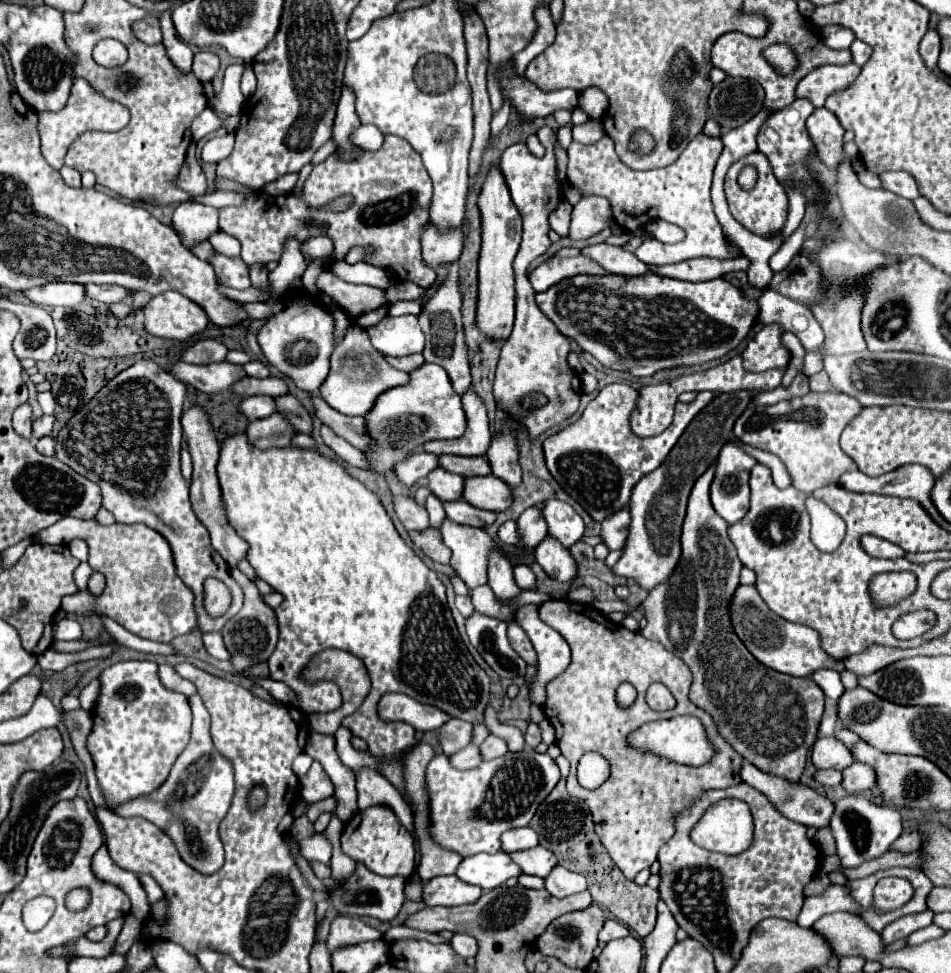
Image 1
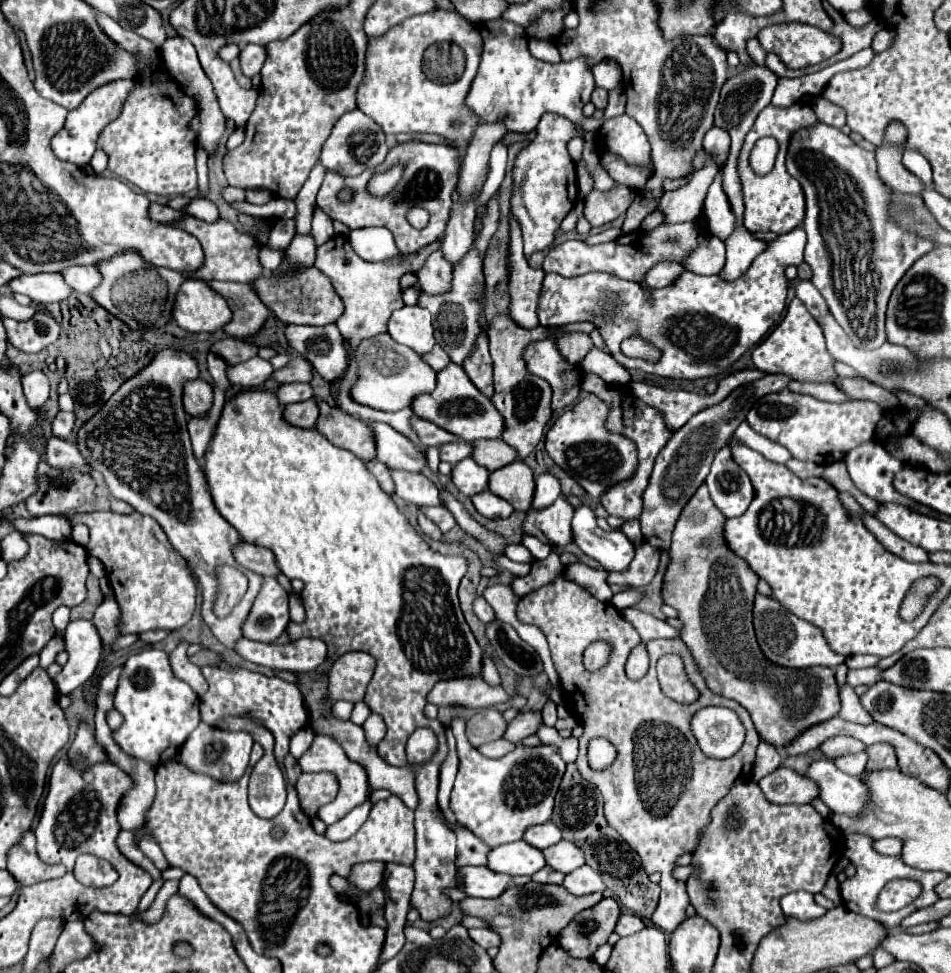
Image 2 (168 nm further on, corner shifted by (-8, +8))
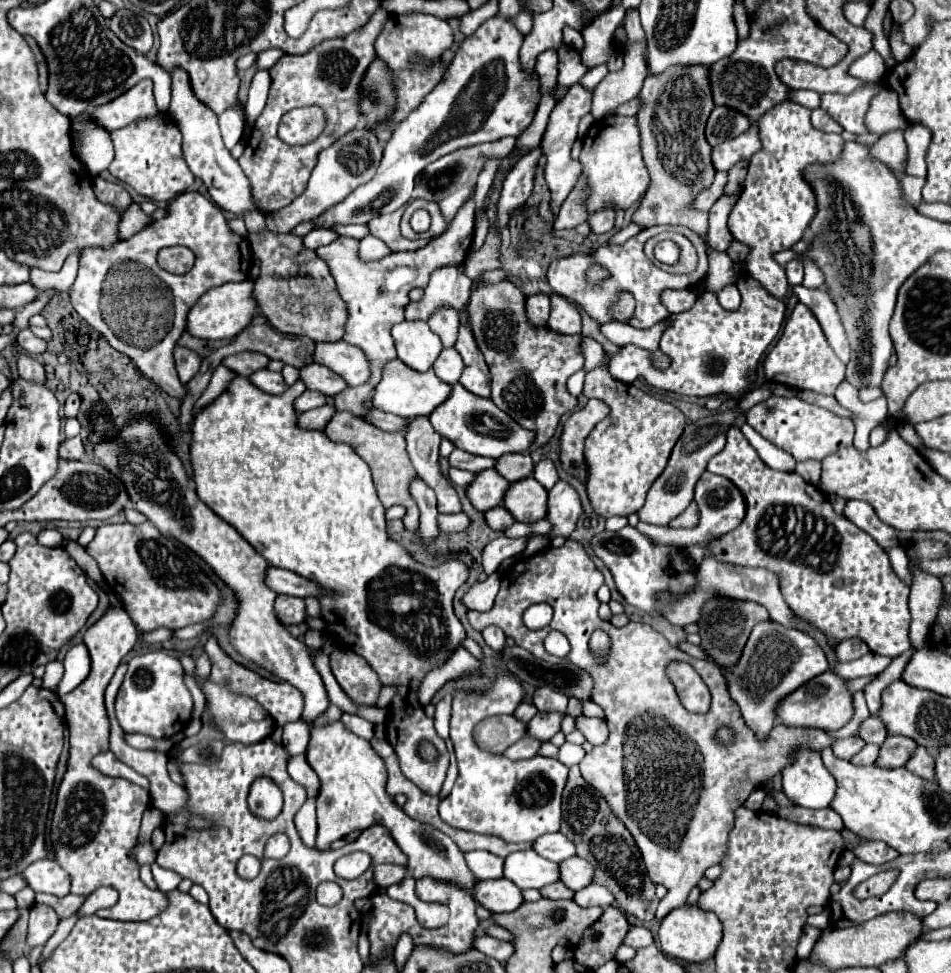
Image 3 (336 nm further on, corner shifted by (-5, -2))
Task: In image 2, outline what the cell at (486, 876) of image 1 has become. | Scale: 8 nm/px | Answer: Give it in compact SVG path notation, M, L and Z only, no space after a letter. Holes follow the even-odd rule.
M509 842L501 844L497 848L491 848L487 854L487 868L499 874L535 874L545 866L545 858L541 850L529 846L527 842Z

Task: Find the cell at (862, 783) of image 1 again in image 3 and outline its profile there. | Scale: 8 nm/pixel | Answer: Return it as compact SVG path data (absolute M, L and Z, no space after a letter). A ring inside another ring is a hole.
M888 736L886 742L880 746L880 756L876 760L882 768L900 768L906 766L912 752L916 750L916 742L906 736Z

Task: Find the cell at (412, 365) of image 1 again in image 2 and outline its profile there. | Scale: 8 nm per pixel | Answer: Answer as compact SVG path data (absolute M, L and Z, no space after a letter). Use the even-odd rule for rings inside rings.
M435 346L431 352L423 354L421 358L423 358L433 370L441 370L441 368L445 368L445 364L449 364L449 356L447 356L439 346Z

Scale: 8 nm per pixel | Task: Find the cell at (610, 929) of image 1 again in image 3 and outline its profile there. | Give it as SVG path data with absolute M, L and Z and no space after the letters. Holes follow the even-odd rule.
M632 926L624 944L626 946L632 946L632 948L646 948L650 946L654 940L652 940L652 934L648 928L640 928L640 926Z

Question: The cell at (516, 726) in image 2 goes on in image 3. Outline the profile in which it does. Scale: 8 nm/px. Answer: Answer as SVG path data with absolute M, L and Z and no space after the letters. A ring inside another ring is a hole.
M538 712L530 722L528 722L528 732L534 738L542 738L544 742L550 740L556 732L560 732L560 724L566 714L556 714L556 712Z

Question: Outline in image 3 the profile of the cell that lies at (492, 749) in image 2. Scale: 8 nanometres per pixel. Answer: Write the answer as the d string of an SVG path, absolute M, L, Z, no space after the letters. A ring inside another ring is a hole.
M526 734L526 736L524 736L524 738L520 738L516 744L512 744L512 746L506 750L506 754L508 754L508 758L514 758L514 760L532 758L532 756L536 756L536 754L538 754L538 750L540 750L540 746L542 746L542 744L544 744L542 740L532 738L530 734Z

